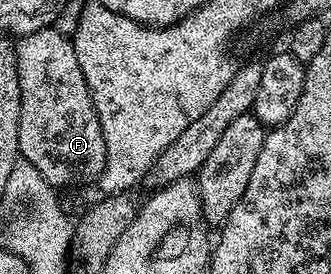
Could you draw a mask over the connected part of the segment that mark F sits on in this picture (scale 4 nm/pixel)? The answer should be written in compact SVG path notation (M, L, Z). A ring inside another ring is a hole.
M55 27L38 29L38 33L23 36L16 43L16 60L20 70L20 129L18 141L20 153L25 162L34 165L52 187L63 189L75 183L92 183L99 180L106 165L106 141L102 125L94 107L92 94L82 75L78 53L74 53L71 38L57 31Z

